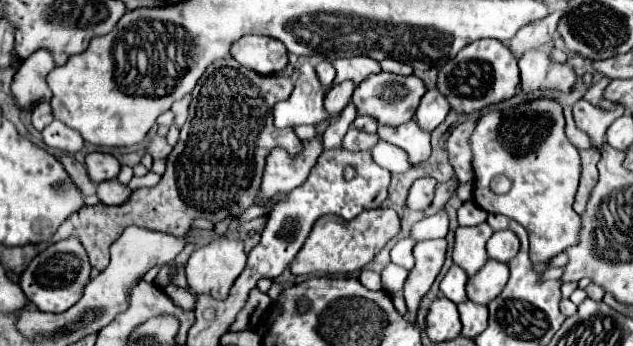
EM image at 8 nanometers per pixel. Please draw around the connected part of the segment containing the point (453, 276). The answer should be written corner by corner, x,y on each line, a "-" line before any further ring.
451,266
449,272
445,274
445,278
441,280
441,292
455,304
465,302
467,294
465,294
465,284
467,284
467,274
463,268
459,266

